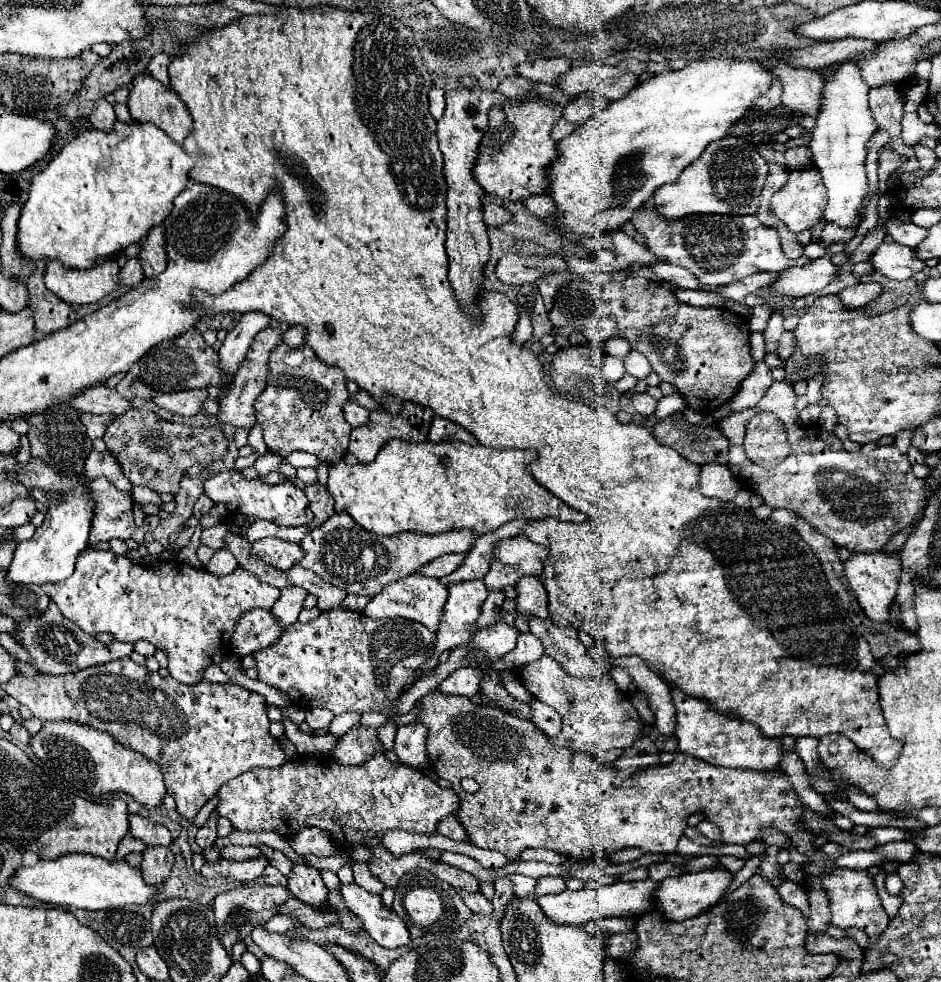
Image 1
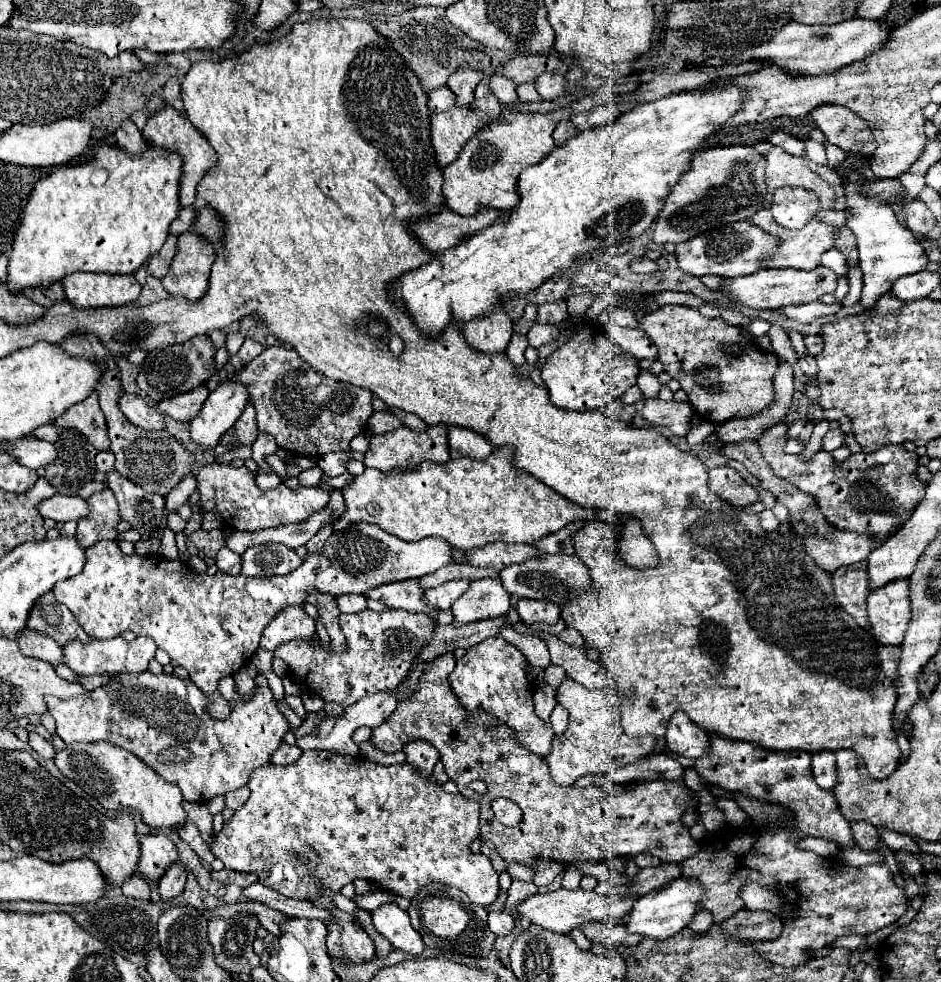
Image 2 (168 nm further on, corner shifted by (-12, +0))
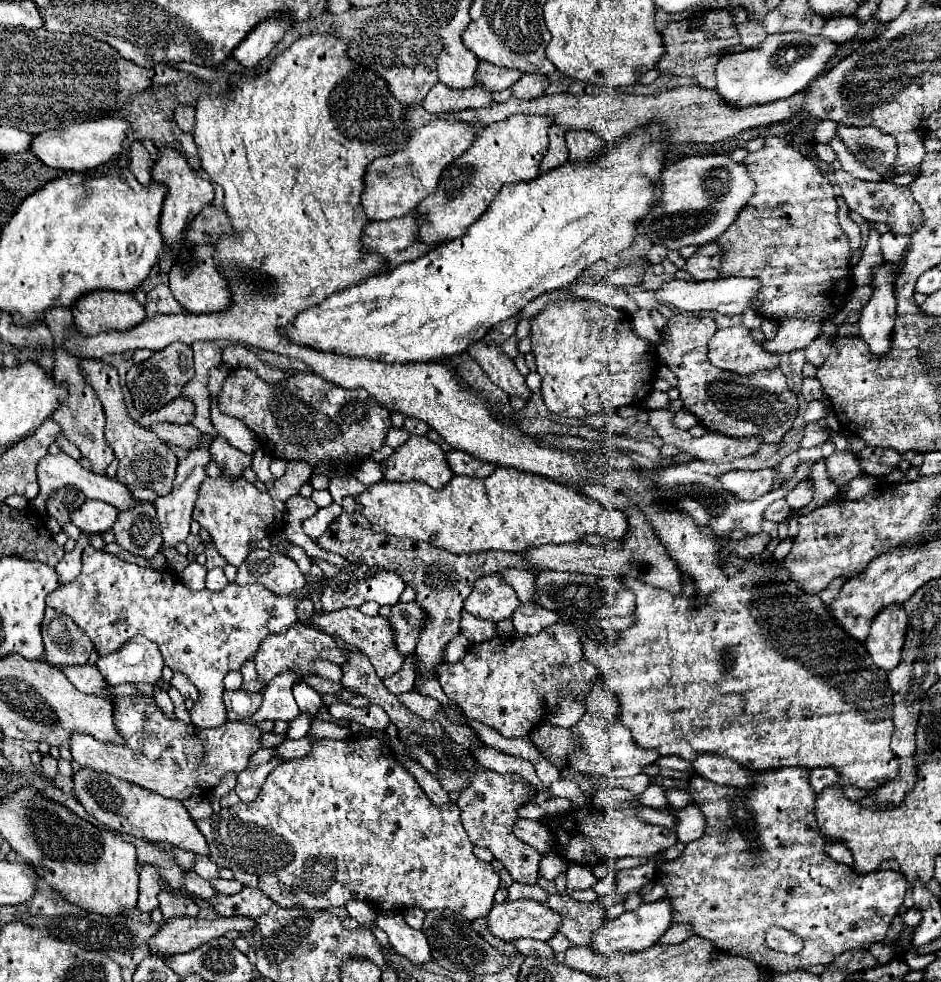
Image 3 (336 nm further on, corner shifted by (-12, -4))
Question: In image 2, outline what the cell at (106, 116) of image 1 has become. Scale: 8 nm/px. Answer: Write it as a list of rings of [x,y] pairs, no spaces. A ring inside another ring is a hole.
[[[130,119],[126,123],[122,123],[122,127],[116,131],[116,139],[118,139],[118,147],[128,153],[142,155],[146,151],[146,141]]]

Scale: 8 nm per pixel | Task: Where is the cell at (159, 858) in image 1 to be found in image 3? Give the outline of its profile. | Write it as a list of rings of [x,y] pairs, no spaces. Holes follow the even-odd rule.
[[[160,891],[160,909],[164,913],[164,919],[172,917],[196,917],[198,905],[192,899],[186,899],[182,895],[170,895],[170,891]]]

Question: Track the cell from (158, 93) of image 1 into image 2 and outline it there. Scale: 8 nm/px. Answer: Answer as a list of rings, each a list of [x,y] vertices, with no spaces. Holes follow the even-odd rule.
[[[170,105],[162,107],[154,117],[148,119],[144,131],[142,131],[144,139],[148,145],[152,147],[160,147],[160,149],[168,149],[174,151],[182,157],[182,177],[180,177],[180,205],[188,207],[196,201],[196,185],[200,183],[200,179],[212,171],[212,167],[216,165],[216,153],[214,149],[208,145],[208,141],[202,137],[202,133],[188,121],[182,119],[178,115],[178,111],[170,109]]]

